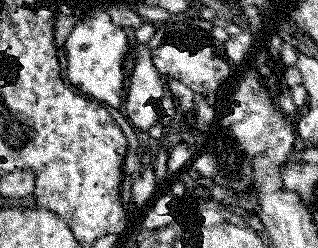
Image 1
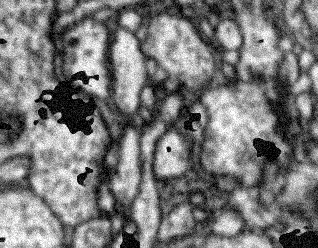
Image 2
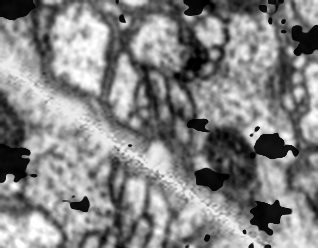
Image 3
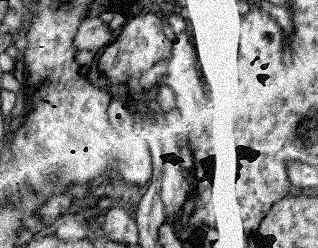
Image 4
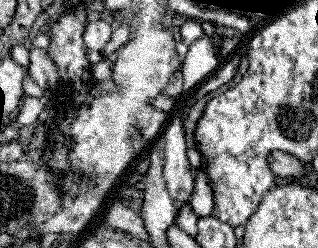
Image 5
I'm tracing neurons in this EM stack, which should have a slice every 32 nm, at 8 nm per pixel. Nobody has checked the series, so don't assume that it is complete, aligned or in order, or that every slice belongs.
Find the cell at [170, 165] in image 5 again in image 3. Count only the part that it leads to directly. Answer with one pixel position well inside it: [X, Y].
[134, 202]

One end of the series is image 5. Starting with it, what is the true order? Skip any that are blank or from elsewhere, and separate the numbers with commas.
5, 2, 4, 1, 3

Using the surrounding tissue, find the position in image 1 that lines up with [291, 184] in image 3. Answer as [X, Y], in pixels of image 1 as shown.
[286, 182]

